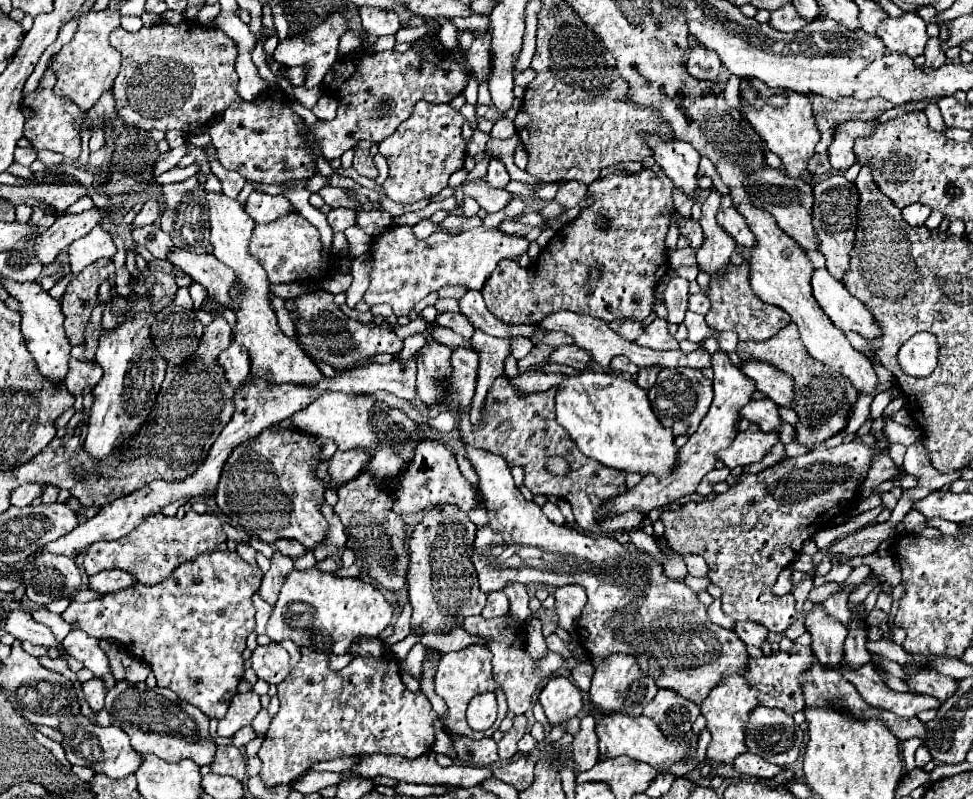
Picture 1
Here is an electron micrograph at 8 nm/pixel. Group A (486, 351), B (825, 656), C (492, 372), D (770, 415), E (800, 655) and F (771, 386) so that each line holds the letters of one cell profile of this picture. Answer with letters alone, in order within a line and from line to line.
A C
B
D
E
F

